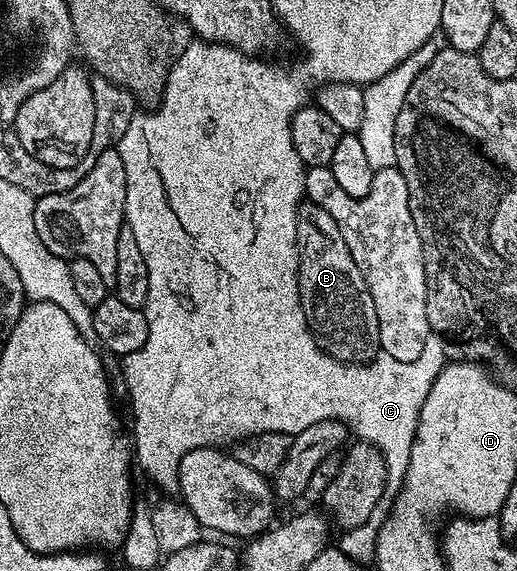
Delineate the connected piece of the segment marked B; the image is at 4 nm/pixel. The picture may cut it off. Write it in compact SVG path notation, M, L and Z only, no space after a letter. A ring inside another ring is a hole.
M309 200L303 201L298 208L298 295L311 334L331 359L347 364L366 364L374 353L379 353L380 328L376 320L376 304L372 304L368 284L360 268L356 268L356 260L352 260L346 238L336 220L332 220L324 207Z

